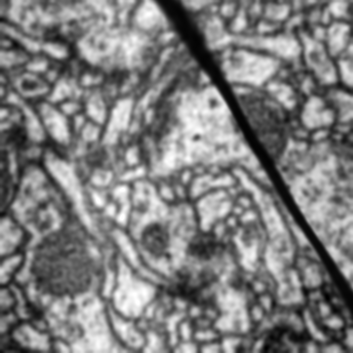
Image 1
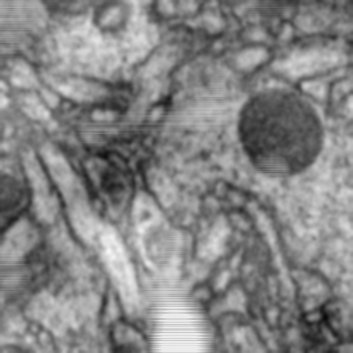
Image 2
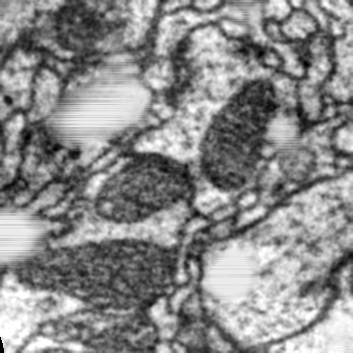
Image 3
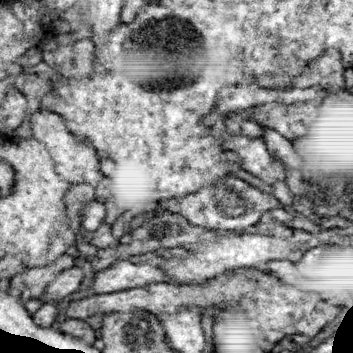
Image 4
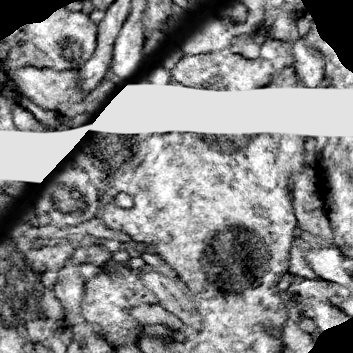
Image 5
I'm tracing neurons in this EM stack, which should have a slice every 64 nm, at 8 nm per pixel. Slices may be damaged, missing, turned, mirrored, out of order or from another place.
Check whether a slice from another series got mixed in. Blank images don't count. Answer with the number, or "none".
3

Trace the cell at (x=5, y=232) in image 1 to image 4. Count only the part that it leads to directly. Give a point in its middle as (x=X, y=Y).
(x=183, y=331)

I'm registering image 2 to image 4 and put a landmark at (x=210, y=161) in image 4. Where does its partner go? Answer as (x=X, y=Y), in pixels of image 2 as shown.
(x=193, y=209)

